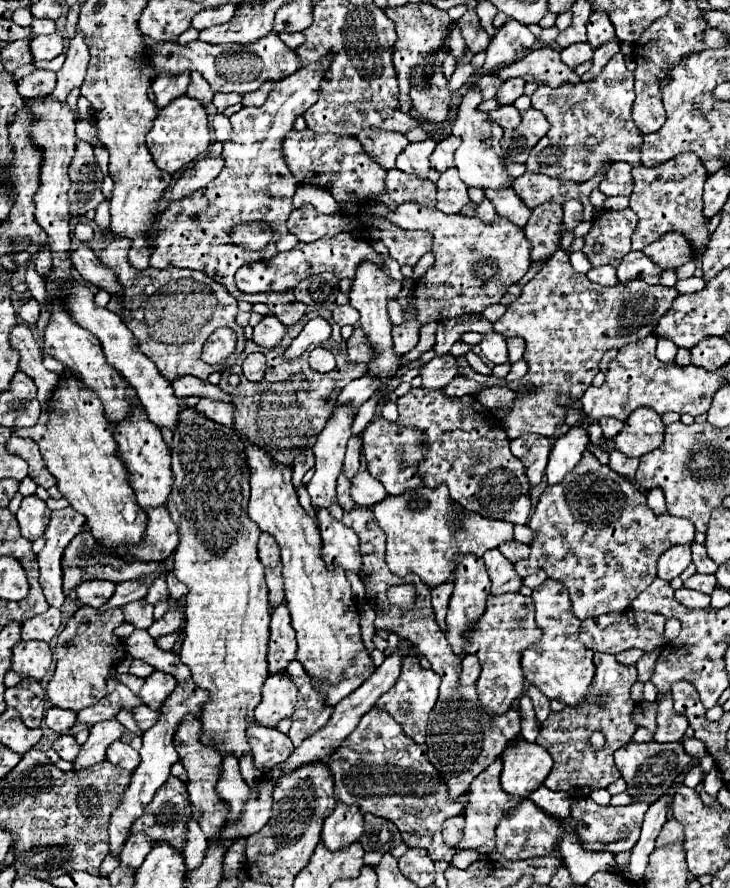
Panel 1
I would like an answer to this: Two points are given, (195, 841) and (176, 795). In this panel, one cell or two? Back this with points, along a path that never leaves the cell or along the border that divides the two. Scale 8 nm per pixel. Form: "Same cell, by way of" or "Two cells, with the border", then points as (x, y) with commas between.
Two cells, with the border (181, 852), (184, 851), (185, 848), (189, 819), (193, 817)

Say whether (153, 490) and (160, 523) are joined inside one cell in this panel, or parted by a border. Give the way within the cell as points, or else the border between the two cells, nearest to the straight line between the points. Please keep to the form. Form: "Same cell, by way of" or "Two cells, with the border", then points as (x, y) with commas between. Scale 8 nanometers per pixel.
Two cells, with the border (146, 511), (158, 506), (166, 505)

